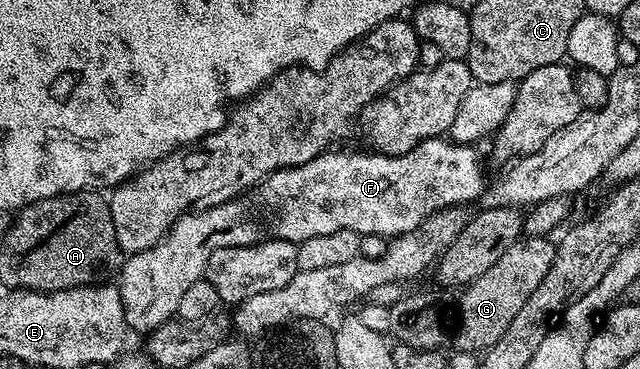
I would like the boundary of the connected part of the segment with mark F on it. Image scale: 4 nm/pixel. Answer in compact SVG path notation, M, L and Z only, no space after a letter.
M440 136L425 140L404 154L328 152L309 160L309 164L273 172L259 185L252 186L246 194L181 215L172 222L171 231L160 242L153 244L153 248L130 255L117 275L128 327L134 333L136 330L140 336L146 336L161 324L172 321L179 313L181 296L185 296L186 290L197 279L206 275L209 256L221 248L252 246L269 238L298 244L313 236L325 236L338 230L352 230L361 236L376 234L390 240L415 230L437 212L466 207L466 202L478 203L485 193L485 185L479 158L473 151L471 146L452 144L446 137Z

